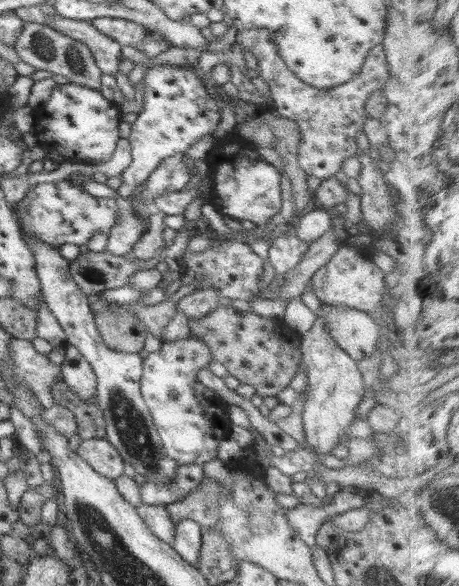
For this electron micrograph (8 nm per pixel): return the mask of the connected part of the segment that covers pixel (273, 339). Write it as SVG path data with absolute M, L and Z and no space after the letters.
M232 305L219 306L207 316L190 319L190 331L208 344L210 357L220 362L228 375L242 384L250 384L256 396L274 396L284 390L298 372L301 362L300 334L279 319L263 318L254 311L240 311Z

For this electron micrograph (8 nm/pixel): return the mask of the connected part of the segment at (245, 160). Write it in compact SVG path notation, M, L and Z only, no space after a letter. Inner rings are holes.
M237 133L216 140L212 152L220 156L215 161L208 161L211 166L212 188L220 198L218 212L238 221L250 220L255 225L265 226L272 216L280 212L282 206L280 176L274 166L260 154L258 159L248 158L248 150L244 150L243 140Z

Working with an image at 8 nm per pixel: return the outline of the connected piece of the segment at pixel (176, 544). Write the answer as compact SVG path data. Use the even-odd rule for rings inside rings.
M183 518L176 525L175 536L171 548L190 565L197 567L200 548L202 528L191 520Z

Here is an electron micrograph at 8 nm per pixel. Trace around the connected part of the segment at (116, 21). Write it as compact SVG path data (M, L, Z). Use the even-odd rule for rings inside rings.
M94 18L89 22L98 32L112 38L120 46L141 44L147 36L148 28L122 18Z

